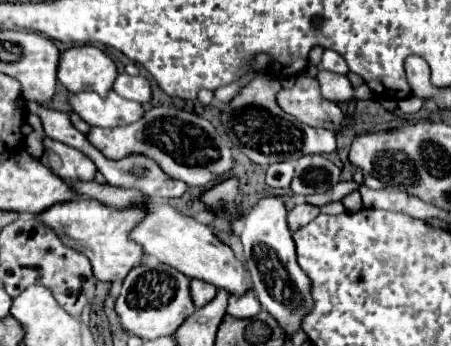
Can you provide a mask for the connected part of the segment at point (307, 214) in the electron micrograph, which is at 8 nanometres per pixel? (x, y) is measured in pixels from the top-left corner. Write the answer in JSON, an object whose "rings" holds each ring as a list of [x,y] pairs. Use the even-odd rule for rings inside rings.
{"rings":[[[308,202],[298,204],[288,212],[288,226],[290,226],[290,230],[298,230],[298,228],[306,226],[310,220],[314,220],[318,214],[320,214],[318,206],[312,206]]]}

